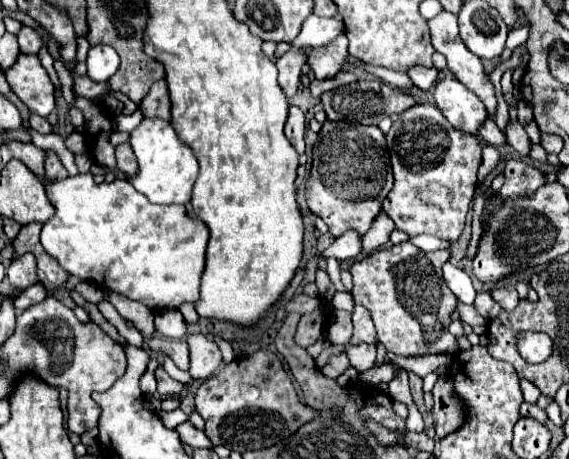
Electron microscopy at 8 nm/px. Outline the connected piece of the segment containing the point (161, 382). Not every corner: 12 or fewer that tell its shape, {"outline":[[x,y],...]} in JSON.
{"outline":[[164,368],[154,372],[160,396],[180,394],[184,384],[172,380]]}

